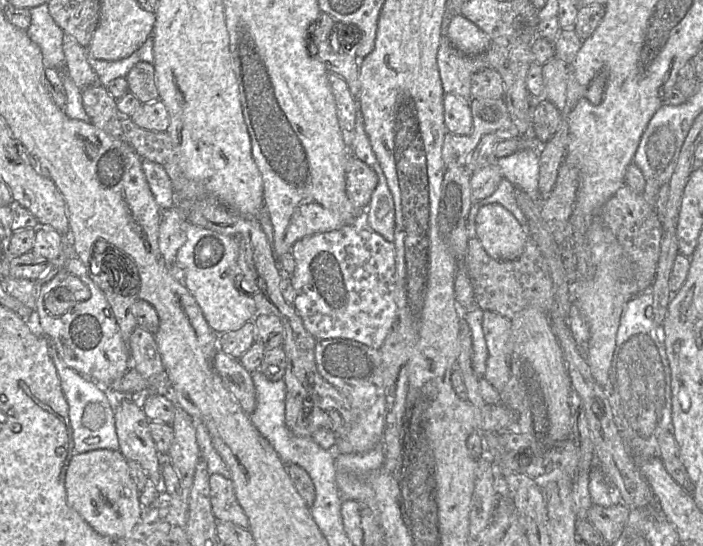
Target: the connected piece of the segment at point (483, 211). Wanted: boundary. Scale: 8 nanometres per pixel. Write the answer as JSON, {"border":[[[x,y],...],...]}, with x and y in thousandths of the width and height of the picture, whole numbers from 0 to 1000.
{"border":[[[710,374],[681,381],[676,399],[677,434],[693,465],[706,476],[733,476],[745,460],[750,419]]]}

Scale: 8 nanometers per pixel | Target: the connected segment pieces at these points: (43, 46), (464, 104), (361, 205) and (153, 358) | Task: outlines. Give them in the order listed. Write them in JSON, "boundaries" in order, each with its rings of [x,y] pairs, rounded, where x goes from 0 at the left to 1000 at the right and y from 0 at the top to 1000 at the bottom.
{"boundaries":[[[[68,7],[43,16],[44,40],[37,53],[41,70],[57,88],[63,123],[92,128],[90,55],[70,26]]],[[[632,170],[630,196],[634,236],[649,247],[667,247],[673,231],[667,187],[650,174]]],[[[498,282],[492,300],[491,326],[495,364],[508,385],[519,390],[538,333],[536,319],[518,297]]],[[[195,597],[183,623],[186,672],[211,692],[233,678],[219,612]]]]}

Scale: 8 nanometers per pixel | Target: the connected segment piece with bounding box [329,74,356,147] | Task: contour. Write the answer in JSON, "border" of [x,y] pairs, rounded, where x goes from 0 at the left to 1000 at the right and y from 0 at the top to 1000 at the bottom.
{"border":[[[468,136],[468,152],[477,181],[485,247],[489,264],[498,269],[505,253],[506,185],[485,141]]]}

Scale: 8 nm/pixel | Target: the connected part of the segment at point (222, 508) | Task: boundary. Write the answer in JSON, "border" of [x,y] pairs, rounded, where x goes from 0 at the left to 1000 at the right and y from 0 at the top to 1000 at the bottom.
{"border":[[[313,868],[297,874],[299,919],[309,954],[324,954],[353,969],[354,952],[339,921],[330,881]]]}

